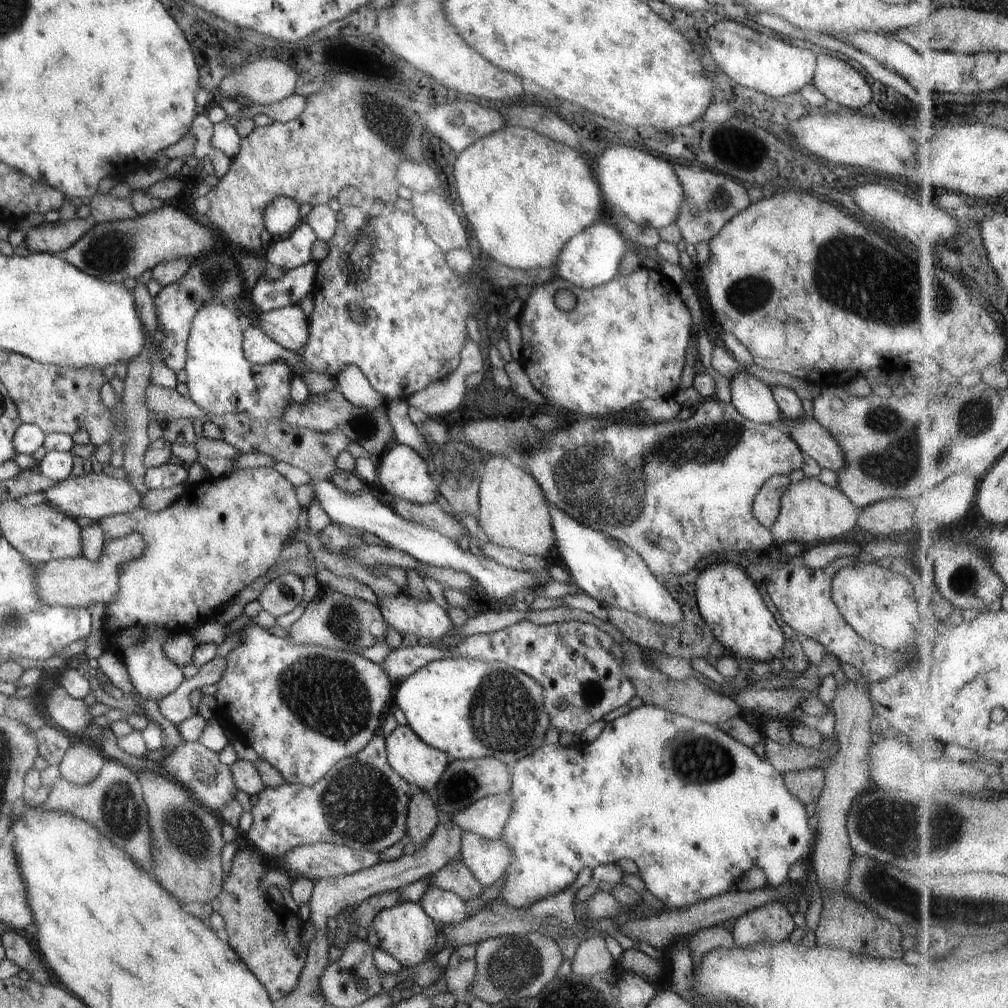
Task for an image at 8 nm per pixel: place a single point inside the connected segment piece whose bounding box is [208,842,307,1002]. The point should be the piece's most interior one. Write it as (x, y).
(265, 935)

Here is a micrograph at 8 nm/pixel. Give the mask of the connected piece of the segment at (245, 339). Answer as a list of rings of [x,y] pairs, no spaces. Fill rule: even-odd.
[[[243,325],[241,350],[243,351],[243,358],[253,366],[261,366],[279,360],[286,362],[295,375],[311,372],[309,368],[303,366],[301,358],[297,354],[281,348],[261,329],[251,325]]]

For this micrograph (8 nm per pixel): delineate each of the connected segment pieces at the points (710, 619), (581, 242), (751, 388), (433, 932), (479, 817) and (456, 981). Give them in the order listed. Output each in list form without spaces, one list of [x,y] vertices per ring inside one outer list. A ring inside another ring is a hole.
[[[729,560],[709,564],[695,580],[695,600],[703,622],[709,626],[713,638],[729,648],[737,659],[739,656],[755,660],[771,658],[785,640],[763,597],[754,579],[741,566],[729,564]]]
[[[597,220],[593,224],[587,225],[581,232],[575,233],[575,236],[571,236],[563,244],[558,260],[555,260],[555,272],[559,278],[579,288],[595,288],[599,284],[605,284],[607,280],[611,280],[617,274],[617,266],[619,266],[623,254],[631,248],[633,248],[633,244],[625,242],[623,236],[619,236],[619,232],[613,228],[612,224],[605,224],[605,222]]]
[[[746,370],[731,378],[729,388],[730,403],[743,418],[759,424],[779,420],[780,410],[773,400],[770,386]]]
[[[401,901],[391,908],[381,909],[372,916],[371,924],[378,936],[377,947],[405,968],[429,960],[433,957],[433,950],[440,946],[437,925],[423,912],[417,902]]]
[[[511,790],[487,795],[447,817],[462,831],[473,832],[473,834],[493,840],[500,838],[503,826],[511,812],[512,800]]]
[[[464,944],[454,950],[443,968],[447,991],[455,997],[456,1001],[466,1005],[470,1001],[467,988],[475,982],[475,946],[476,944]]]

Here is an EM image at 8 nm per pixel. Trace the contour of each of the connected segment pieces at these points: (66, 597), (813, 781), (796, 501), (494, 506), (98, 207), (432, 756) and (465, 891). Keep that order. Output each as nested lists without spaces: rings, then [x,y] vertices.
[[[139,533],[107,539],[97,561],[89,561],[82,555],[73,558],[51,559],[35,566],[33,574],[35,597],[45,604],[59,604],[67,607],[87,607],[97,602],[109,604],[118,589],[119,568],[141,556],[145,542]]]
[[[812,767],[798,771],[784,772],[783,784],[801,804],[815,802],[825,784],[824,768]]]
[[[803,478],[787,484],[779,500],[777,518],[770,526],[773,545],[782,547],[785,543],[799,543],[804,548],[815,544],[828,543],[843,538],[856,526],[858,511],[851,501],[837,487],[827,486],[817,478]]]
[[[491,456],[484,463],[484,471],[481,482],[478,486],[478,509],[475,514],[479,531],[483,532],[489,542],[498,547],[507,547],[525,552],[529,556],[544,556],[553,546],[553,528],[551,528],[551,516],[547,510],[547,501],[543,496],[543,491],[539,488],[535,479],[523,471],[518,463],[512,463],[507,458],[501,456]]]
[[[108,193],[93,194],[89,197],[88,208],[95,223],[127,220],[127,218],[135,218],[136,214],[127,199],[113,198]]]
[[[407,724],[395,726],[387,736],[383,737],[389,766],[412,786],[413,790],[428,793],[429,790],[434,789],[439,776],[443,774],[443,770],[448,764],[444,752],[425,744]]]
[[[458,857],[451,858],[447,864],[434,873],[430,873],[429,876],[431,880],[428,886],[455,893],[464,900],[480,896],[481,891],[485,888],[479,884],[479,880],[475,880],[475,876],[467,870]]]

